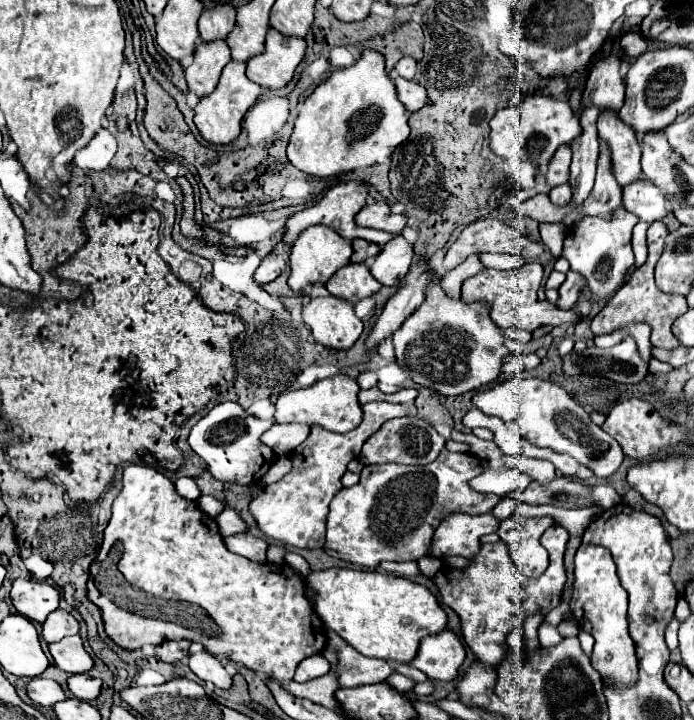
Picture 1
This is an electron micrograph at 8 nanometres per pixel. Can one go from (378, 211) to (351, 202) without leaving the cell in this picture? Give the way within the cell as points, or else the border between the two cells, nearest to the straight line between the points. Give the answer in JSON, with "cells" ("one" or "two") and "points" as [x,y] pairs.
{"cells":"two","points":[[368,200],[364,203],[363,209],[358,213],[356,223],[365,228],[386,231],[386,233],[393,236]]}

